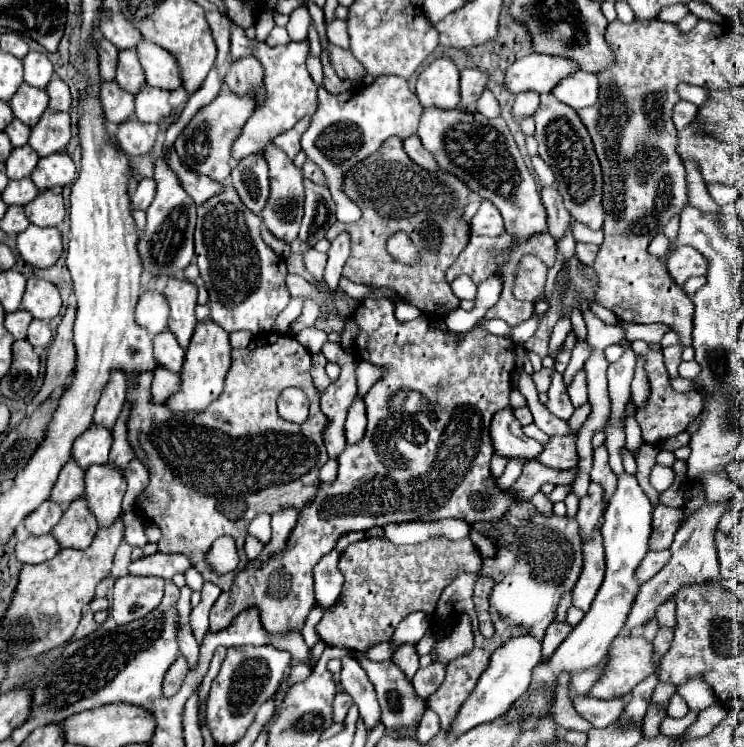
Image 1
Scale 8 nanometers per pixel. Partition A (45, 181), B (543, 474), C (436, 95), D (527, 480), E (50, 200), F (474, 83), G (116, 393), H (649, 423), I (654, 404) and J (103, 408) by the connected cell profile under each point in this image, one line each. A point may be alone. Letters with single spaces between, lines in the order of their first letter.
A
B D
C
E
F
G J
H I

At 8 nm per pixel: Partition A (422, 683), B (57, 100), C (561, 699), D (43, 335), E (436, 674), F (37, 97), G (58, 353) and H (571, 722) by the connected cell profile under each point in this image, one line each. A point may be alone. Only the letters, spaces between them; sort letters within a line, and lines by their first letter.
A E
B
C H
D
F
G

